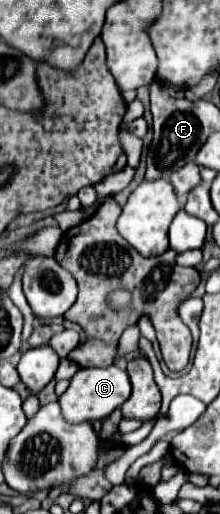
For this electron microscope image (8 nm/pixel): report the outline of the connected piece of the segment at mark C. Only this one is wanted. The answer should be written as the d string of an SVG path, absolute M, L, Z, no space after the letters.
M112 364L108 368L80 368L70 380L68 390L58 398L58 404L62 408L64 420L80 424L80 422L96 422L108 418L128 398L130 398L128 374Z

